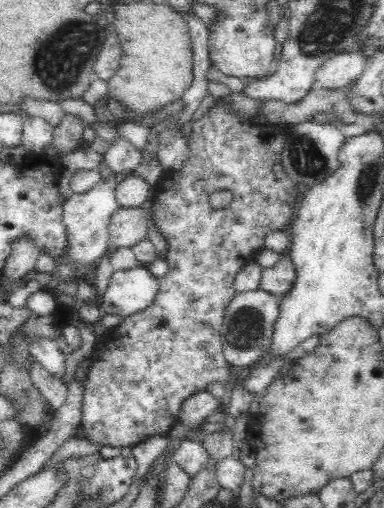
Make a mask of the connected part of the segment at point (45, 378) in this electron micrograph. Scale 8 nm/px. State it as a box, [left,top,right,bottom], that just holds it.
[28,360,70,411]

